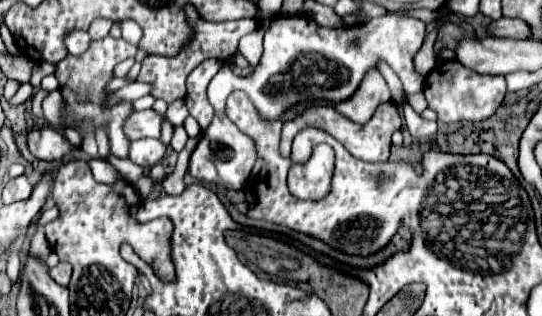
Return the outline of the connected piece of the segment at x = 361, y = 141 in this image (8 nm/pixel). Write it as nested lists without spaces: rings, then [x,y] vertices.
[[[384,103],[376,109],[374,117],[370,119],[370,123],[366,125],[358,125],[348,121],[346,117],[342,117],[340,113],[336,113],[334,105],[322,105],[322,107],[308,107],[304,109],[300,115],[296,115],[292,121],[284,121],[284,129],[282,129],[282,137],[280,137],[280,155],[288,157],[290,155],[290,145],[294,135],[298,133],[298,129],[304,127],[320,127],[324,131],[328,131],[336,141],[340,141],[344,145],[344,149],[362,161],[386,161],[390,155],[390,137],[394,131],[398,131],[402,125],[402,117],[400,117],[400,109],[394,103]]]

